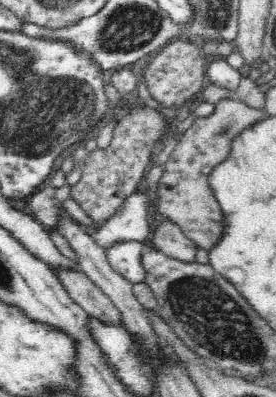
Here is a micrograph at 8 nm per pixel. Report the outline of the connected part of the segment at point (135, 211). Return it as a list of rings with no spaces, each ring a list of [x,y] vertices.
[[[142,183],[124,199],[112,218],[97,227],[97,232],[92,234],[96,243],[105,250],[110,243],[122,239],[147,240],[150,234],[150,202],[152,196]]]

